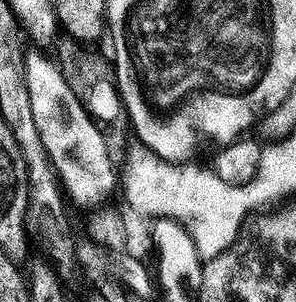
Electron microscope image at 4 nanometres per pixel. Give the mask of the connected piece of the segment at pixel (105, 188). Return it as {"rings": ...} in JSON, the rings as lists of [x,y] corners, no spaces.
{"rings":[[[31,49],[25,57],[25,81],[29,84],[29,102],[33,108],[33,122],[37,124],[37,133],[41,133],[41,145],[51,158],[55,174],[59,176],[60,184],[66,198],[72,204],[86,209],[95,209],[108,202],[107,198],[115,191],[116,164],[111,162],[109,149],[105,149],[105,141],[99,132],[100,124],[83,108],[82,101],[69,89],[60,64],[54,58],[47,56],[39,49]]]}

